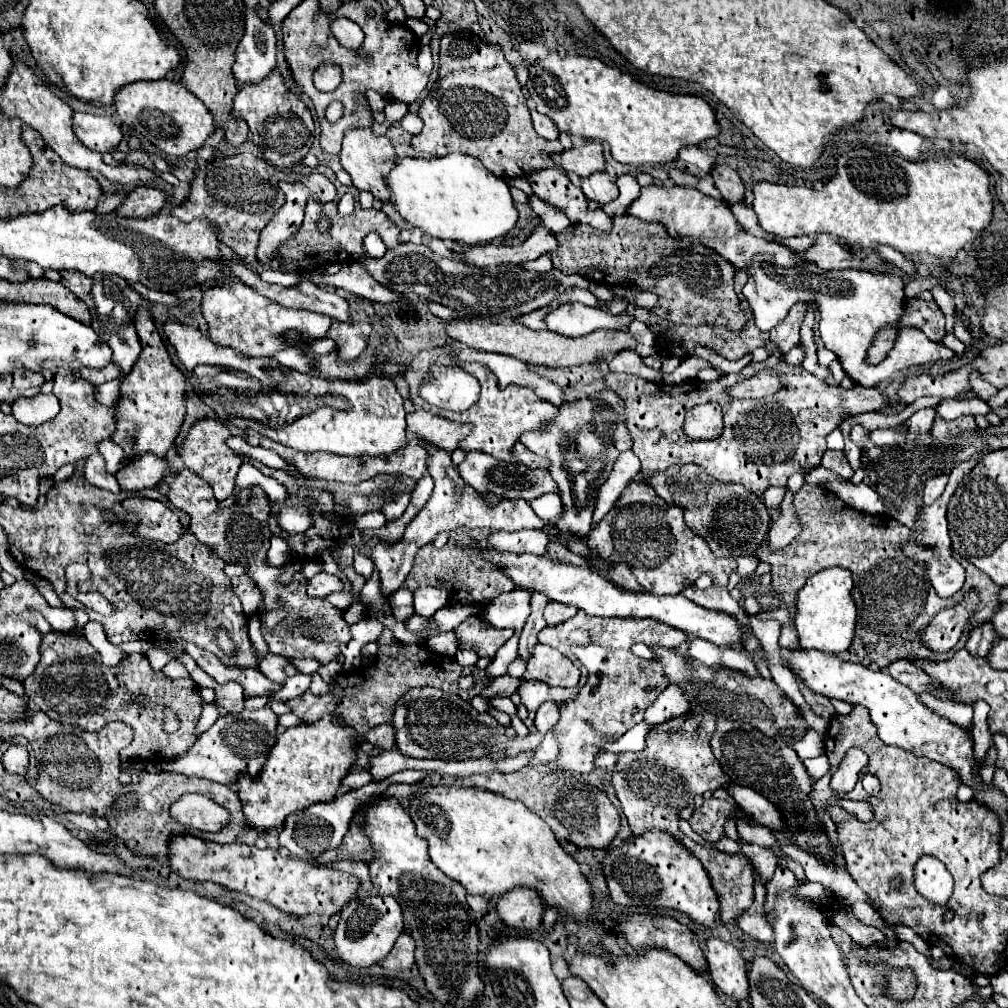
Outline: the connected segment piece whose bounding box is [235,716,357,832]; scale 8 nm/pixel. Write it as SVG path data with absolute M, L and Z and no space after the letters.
M325 716L313 724L287 728L283 734L279 734L267 756L267 762L261 768L261 776L257 776L257 780L249 780L249 776L237 776L239 780L235 788L249 828L259 832L281 828L289 814L305 810L317 802L333 800L341 780L355 762L355 736L357 732L353 728L343 726L333 716Z

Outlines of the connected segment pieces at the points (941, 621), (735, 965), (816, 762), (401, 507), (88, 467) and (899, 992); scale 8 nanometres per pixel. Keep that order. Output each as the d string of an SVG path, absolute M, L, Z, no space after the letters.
M969 592L955 608L941 610L921 634L925 646L935 652L949 652L957 644L967 618L975 612L977 600L977 592Z
M709 938L705 958L709 976L717 990L733 1000L743 1000L749 996L747 966L741 952L731 942Z
M825 753L816 758L803 760L804 766L813 780L823 777L830 769L830 763Z
M401 494L401 496L397 496L391 504L385 504L385 506L383 506L383 514L385 514L385 518L387 518L387 520L395 520L395 518L399 518L399 516L405 512L409 500L411 500L411 494Z
M95 452L93 456L89 456L89 460L87 460L87 464L85 464L85 478L87 478L93 486L97 486L97 488L105 488L105 490L109 490L109 492L113 492L113 494L121 492L121 488L117 486L115 476L107 472L105 460L103 460L103 456L101 456L99 452Z
M895 968L889 976L889 988L887 988L887 994L895 1000L909 1000L913 996L913 990L915 990L915 976L913 972L905 972L905 970L899 970Z

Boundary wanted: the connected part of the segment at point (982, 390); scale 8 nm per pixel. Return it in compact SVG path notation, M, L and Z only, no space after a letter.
M973 370L969 376L971 376L971 388L973 388L985 402L987 402L991 396L997 394L997 388L993 388L987 380L983 380L983 376L981 376L977 370Z

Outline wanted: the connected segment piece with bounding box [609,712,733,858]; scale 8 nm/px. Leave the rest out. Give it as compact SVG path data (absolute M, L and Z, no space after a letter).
M687 712L679 718L671 718L659 726L649 728L647 744L641 752L617 754L617 764L611 772L609 782L615 788L633 836L643 836L645 832L657 828L679 840L693 856L703 856L703 850L695 848L695 842L679 830L679 810L691 806L693 796L697 794L703 794L707 790L715 792L719 788L725 788L727 784L733 784L731 778L723 774L707 744L707 736L711 734L713 720L707 718L707 712Z

